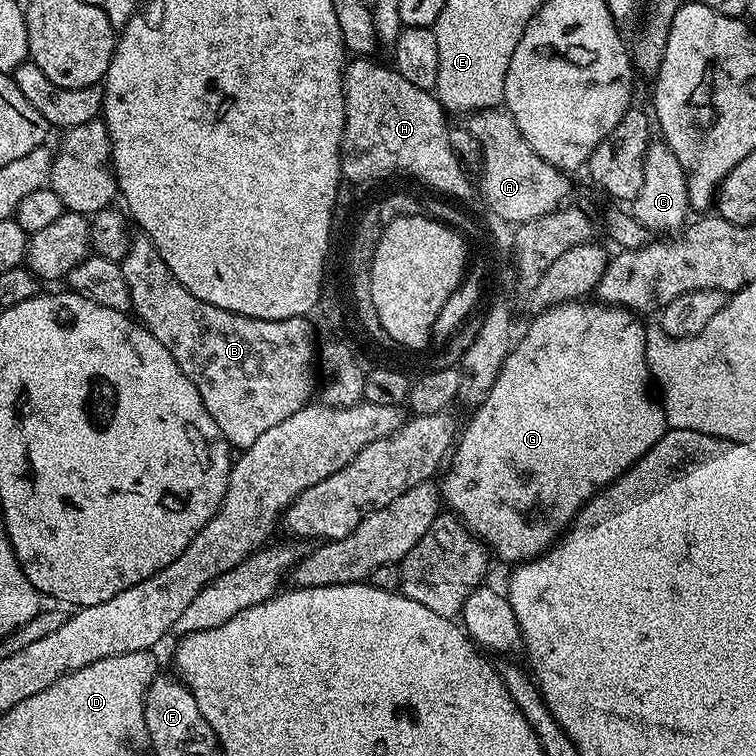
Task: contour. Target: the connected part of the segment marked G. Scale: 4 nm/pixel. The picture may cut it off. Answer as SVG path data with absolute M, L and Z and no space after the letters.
M567 302L556 304L553 308L539 313L536 320L524 332L524 340L517 339L506 362L502 362L502 370L490 386L490 394L484 403L475 409L472 421L468 429L461 431L458 443L450 456L450 463L443 473L442 500L448 504L453 513L463 520L467 528L472 529L485 545L490 549L491 555L500 560L505 560L508 566L515 566L525 560L534 560L537 556L543 556L561 536L565 528L571 524L577 512L592 499L596 493L602 491L608 485L615 482L623 472L634 462L650 451L657 442L663 438L666 431L664 410L659 399L654 398L653 389L650 387L650 373L648 359L646 358L646 324L637 313L630 308L622 308L614 304L595 302L596 304L584 304L588 302Z

